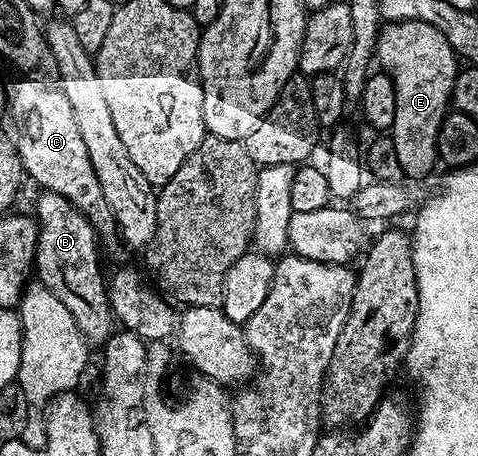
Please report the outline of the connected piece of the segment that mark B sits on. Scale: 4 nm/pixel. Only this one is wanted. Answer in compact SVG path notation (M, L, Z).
M42 191L39 196L34 212L38 225L34 258L36 277L39 276L40 285L55 292L55 296L63 301L86 343L96 348L103 345L115 329L115 319L108 301L107 278L105 274L103 276L97 252L98 235L90 222L65 197L49 191Z

